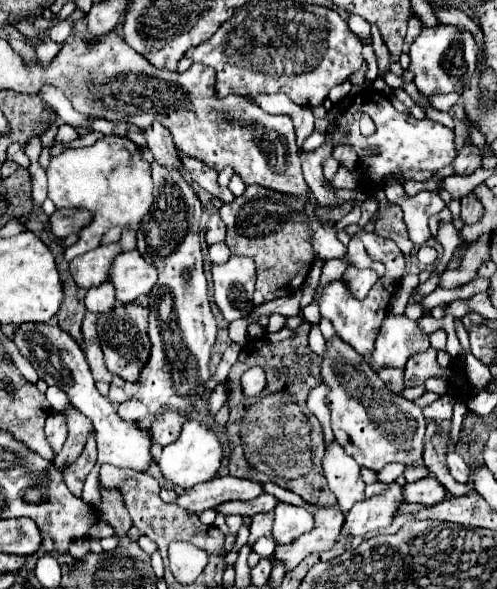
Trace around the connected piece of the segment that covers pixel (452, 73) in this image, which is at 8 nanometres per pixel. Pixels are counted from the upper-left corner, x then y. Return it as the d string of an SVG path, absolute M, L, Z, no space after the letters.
M438 24L434 28L424 26L420 36L410 46L410 72L414 74L416 88L426 94L448 94L458 90L458 84L468 84L474 70L476 70L476 56L478 56L478 44L472 32L460 30L456 26Z

